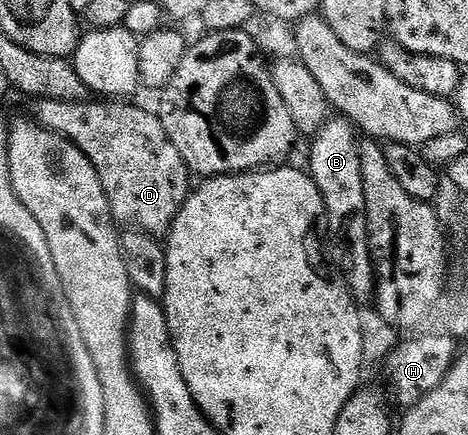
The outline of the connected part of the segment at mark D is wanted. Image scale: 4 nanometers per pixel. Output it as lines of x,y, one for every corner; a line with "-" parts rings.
39,99
32,104
32,118
48,131
61,135
76,143
77,147
95,165
99,181
107,193
109,208
118,224
134,231
145,231
148,235
168,236
181,207
191,194
189,178
191,172
183,161
179,149
171,141
163,125
160,114
132,107
129,101
90,101
87,103
68,103
54,99

